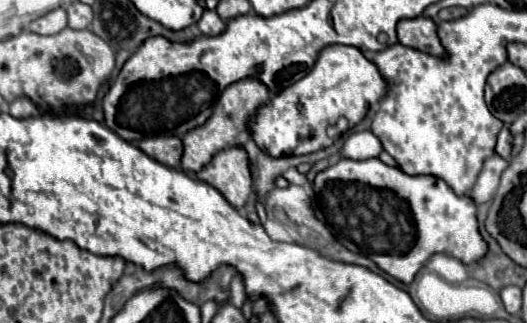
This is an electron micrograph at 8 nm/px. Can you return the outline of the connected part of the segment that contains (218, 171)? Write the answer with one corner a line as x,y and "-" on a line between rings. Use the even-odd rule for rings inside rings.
226,147
206,163
196,177
218,189
232,207
242,209
252,193
248,153
240,147

